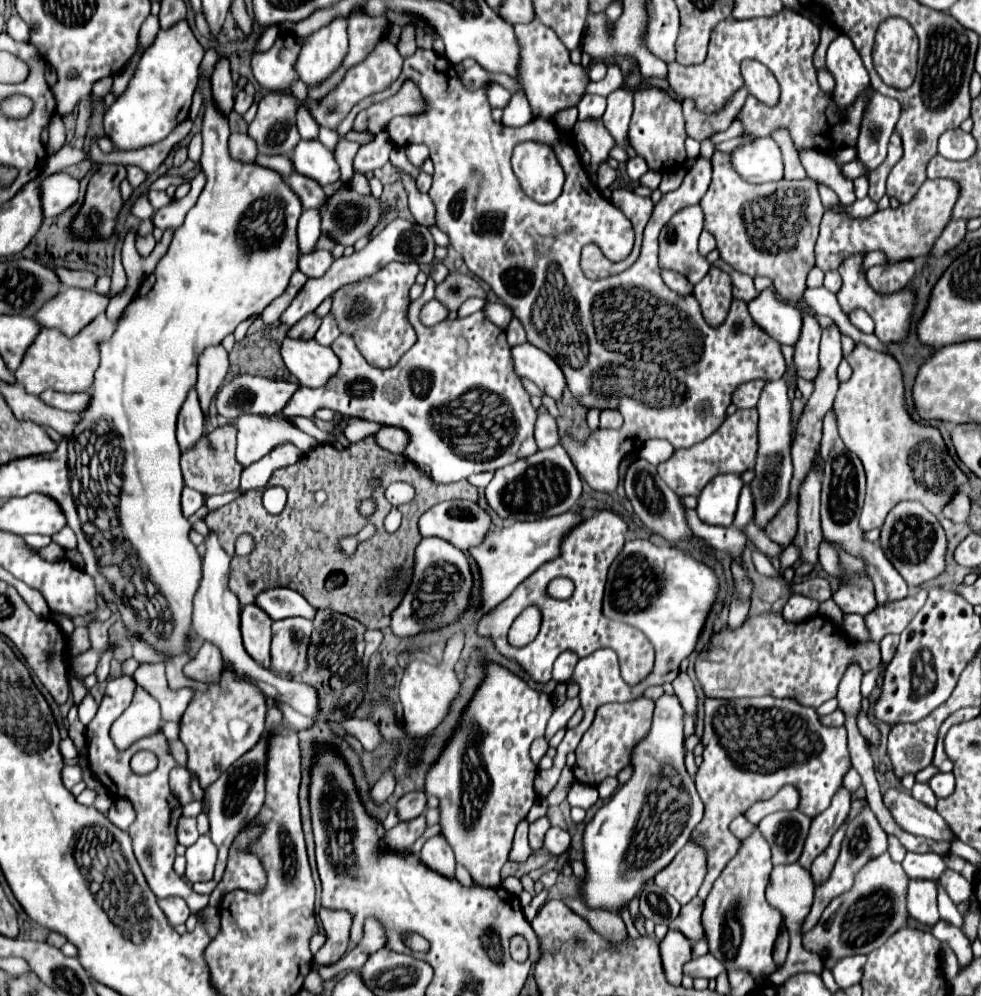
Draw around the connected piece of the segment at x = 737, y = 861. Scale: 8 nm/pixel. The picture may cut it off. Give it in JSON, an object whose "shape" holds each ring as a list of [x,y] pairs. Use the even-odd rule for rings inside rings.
{"shape":[[[755,828],[749,838],[741,840],[737,856],[729,860],[721,876],[715,880],[703,910],[703,926],[709,952],[729,968],[747,968],[753,978],[759,974],[773,974],[777,970],[771,954],[779,934],[781,914],[765,900],[765,886],[769,882],[771,868],[771,848],[761,836],[759,828]],[[737,930],[743,932],[739,946]]]}

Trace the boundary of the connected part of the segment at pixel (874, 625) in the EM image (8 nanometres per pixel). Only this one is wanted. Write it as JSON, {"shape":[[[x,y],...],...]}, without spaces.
{"shape":[[[917,590],[903,600],[877,606],[873,612],[869,612],[869,616],[865,616],[865,626],[869,628],[871,640],[881,642],[881,638],[887,634],[901,634],[905,626],[911,622],[911,618],[921,610],[925,600],[927,592]]]}

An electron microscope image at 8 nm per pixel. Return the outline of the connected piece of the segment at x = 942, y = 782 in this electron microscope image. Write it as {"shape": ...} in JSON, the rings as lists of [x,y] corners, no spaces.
{"shape":[[[949,772],[949,774],[937,774],[929,780],[929,786],[933,788],[935,796],[937,798],[945,798],[945,796],[951,796],[953,794],[953,788],[955,788],[955,776]]]}

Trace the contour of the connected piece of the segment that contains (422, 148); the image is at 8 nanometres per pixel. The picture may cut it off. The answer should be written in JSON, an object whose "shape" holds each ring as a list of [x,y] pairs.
{"shape":[[[409,144],[409,146],[405,148],[405,154],[407,154],[407,158],[409,158],[409,162],[411,162],[413,166],[421,168],[423,162],[429,158],[429,148],[427,148],[425,144]]]}

